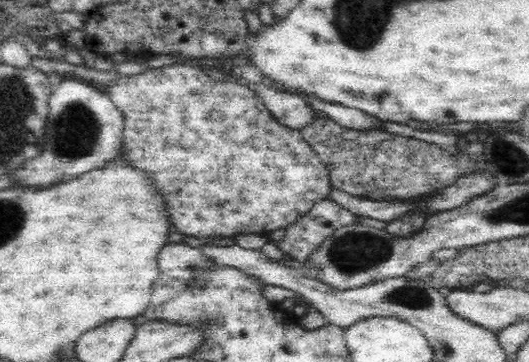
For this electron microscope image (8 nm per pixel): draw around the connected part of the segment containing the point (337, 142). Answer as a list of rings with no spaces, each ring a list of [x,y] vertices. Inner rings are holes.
[[[323,113],[313,127],[300,132],[314,152],[321,156],[335,188],[371,201],[399,206],[399,215],[395,213],[391,219],[387,219],[388,231],[399,239],[403,238],[403,231],[409,231],[407,227],[415,227],[415,212],[421,215],[431,212],[431,215],[436,216],[451,210],[451,207],[439,209],[436,205],[447,197],[448,191],[459,180],[471,177],[477,171],[473,155],[477,147],[449,153],[438,145],[398,134],[355,132]],[[429,203],[435,203],[435,207],[427,207]]]

